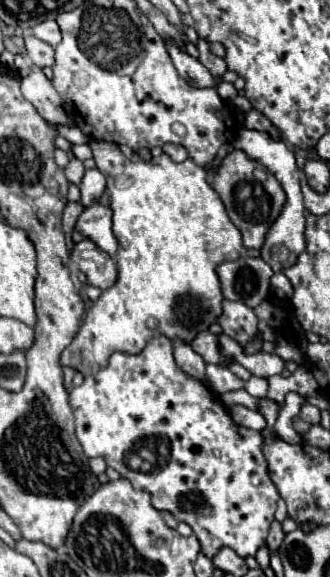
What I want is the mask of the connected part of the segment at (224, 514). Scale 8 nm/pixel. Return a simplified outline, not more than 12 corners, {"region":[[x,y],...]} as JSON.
{"region":[[170,338],[72,388],[76,438],[202,552],[280,498],[256,430]]}

